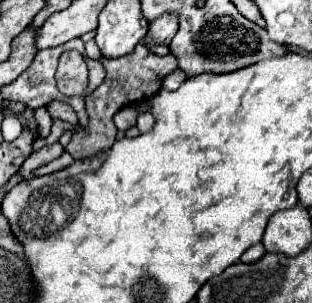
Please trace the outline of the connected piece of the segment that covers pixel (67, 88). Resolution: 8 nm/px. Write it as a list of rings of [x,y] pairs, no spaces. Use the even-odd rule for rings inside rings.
[[[64,52],[60,56],[56,82],[62,94],[86,94],[86,78],[88,68],[84,56],[80,52]]]

